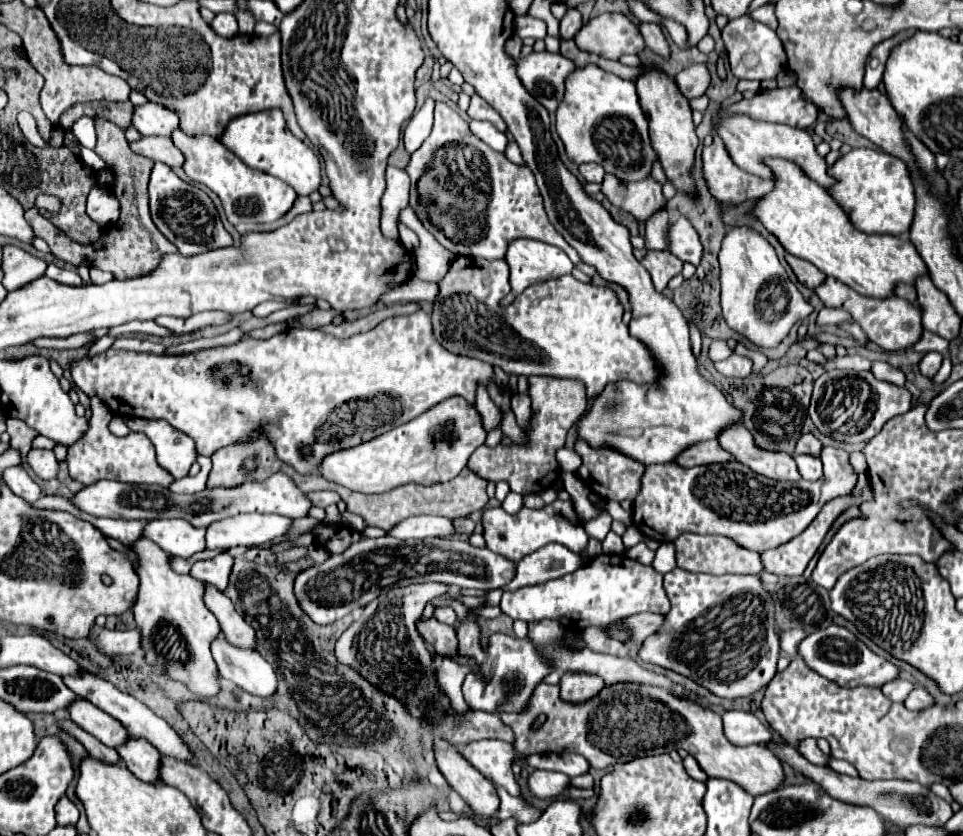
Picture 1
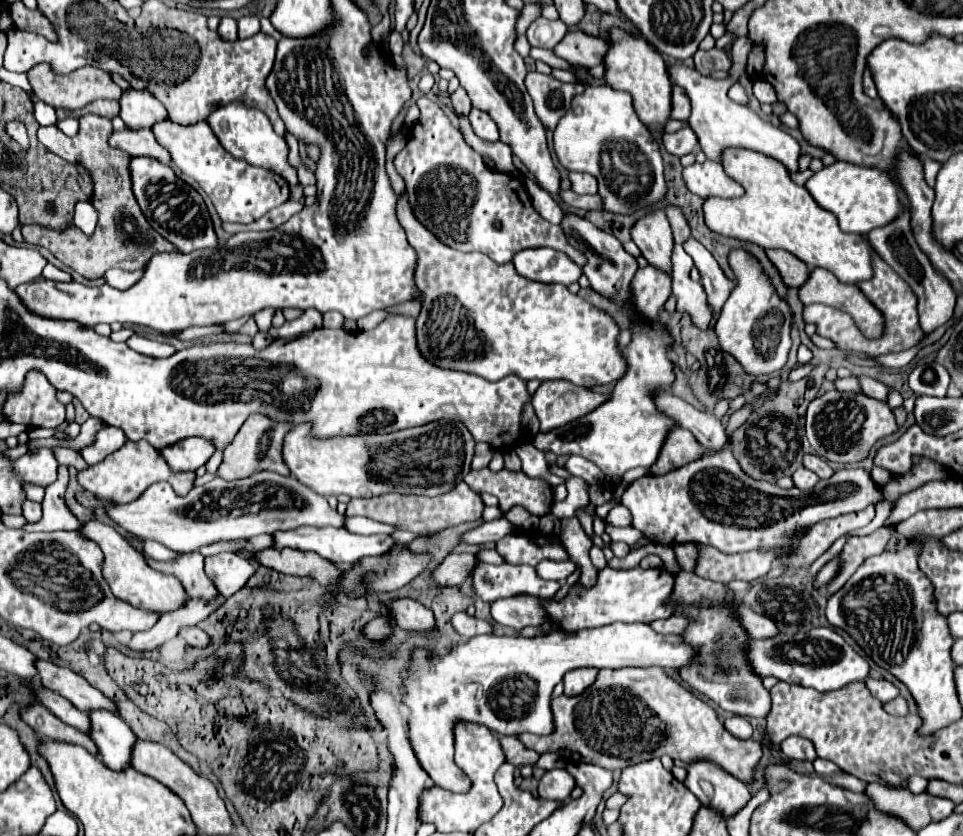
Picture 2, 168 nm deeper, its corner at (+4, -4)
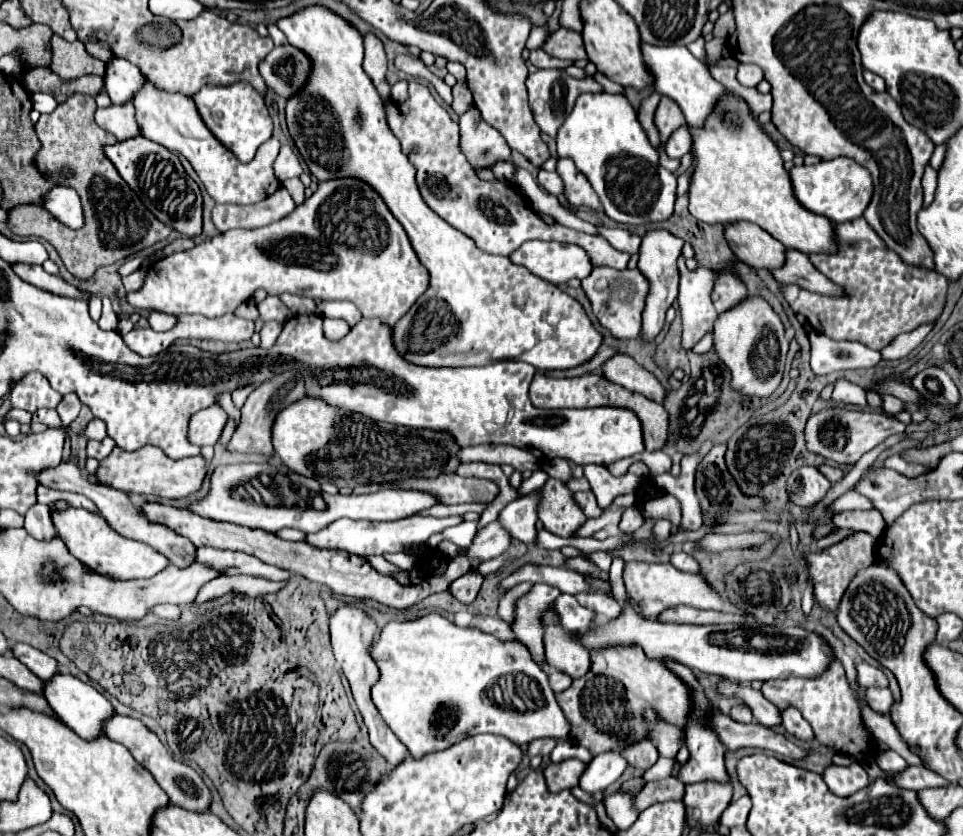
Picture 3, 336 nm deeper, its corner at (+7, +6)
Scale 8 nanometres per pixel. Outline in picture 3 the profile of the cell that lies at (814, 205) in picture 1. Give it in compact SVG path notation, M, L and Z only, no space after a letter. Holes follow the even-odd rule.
M727 92L727 96L721 96L715 102L715 108L711 110L711 116L707 116L703 128L691 128L691 126L687 128L693 136L693 144L691 144L693 174L691 174L687 196L689 196L689 212L697 220L707 224L733 224L739 220L747 220L761 226L765 232L777 238L785 248L793 248L803 254L835 250L833 222L823 220L823 216L805 210L795 200L793 186L789 182L789 172L783 168L783 160L779 156L777 144L765 134L765 130L753 116L749 104L741 96Z

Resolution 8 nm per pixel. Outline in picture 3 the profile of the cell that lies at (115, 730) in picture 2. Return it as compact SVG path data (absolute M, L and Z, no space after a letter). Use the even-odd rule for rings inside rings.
M57 672L51 680L43 682L43 692L41 694L45 696L45 700L51 706L51 710L55 712L55 716L65 726L69 726L75 734L79 734L81 738L87 738L87 740L93 740L99 734L103 734L101 732L103 722L115 714L113 706L109 704L109 700L99 690L95 690L91 684L81 682L79 678L75 678L71 674Z

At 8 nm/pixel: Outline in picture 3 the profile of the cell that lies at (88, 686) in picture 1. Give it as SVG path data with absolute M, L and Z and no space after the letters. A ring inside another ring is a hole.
M21 642L13 644L11 646L11 654L15 654L15 658L21 664L25 664L41 680L49 680L55 672L59 672L57 662L51 656L43 654L41 650L37 650L37 648L29 646L29 644L21 644Z

